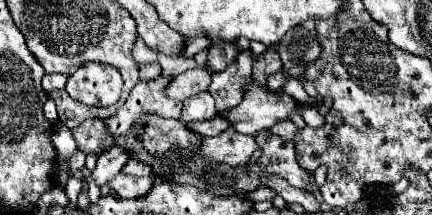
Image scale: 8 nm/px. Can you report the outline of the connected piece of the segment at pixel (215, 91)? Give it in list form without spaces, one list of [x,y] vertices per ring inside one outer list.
[[[240,51],[236,61],[228,69],[212,75],[208,91],[216,99],[218,113],[228,111],[242,101],[244,91],[250,83],[250,71],[252,71],[252,55],[250,51]]]

